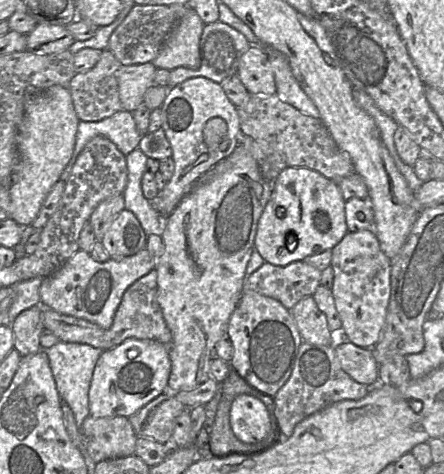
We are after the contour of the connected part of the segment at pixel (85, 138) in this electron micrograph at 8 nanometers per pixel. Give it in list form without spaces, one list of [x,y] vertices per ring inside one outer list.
[[[120,110],[97,122],[80,120],[73,153],[60,175],[60,180],[67,181],[78,155],[95,136],[101,135],[108,138],[126,156],[138,148],[142,134],[135,124],[132,113],[126,110]]]

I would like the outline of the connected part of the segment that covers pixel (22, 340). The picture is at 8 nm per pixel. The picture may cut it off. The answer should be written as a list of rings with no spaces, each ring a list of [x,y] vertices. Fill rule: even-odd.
[[[41,304],[22,311],[10,326],[14,335],[14,349],[22,357],[41,351],[40,336],[44,330]]]

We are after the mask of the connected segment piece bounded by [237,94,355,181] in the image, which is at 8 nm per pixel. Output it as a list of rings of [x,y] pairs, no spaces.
[[[276,94],[251,95],[248,103],[237,109],[242,136],[271,145],[284,157],[287,166],[309,168],[334,181],[355,173],[350,156],[339,149],[322,120],[282,102]]]

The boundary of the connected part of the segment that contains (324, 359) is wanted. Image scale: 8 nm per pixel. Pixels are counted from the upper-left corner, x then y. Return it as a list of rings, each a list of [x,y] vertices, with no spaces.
[[[302,341],[292,373],[274,399],[274,428],[283,439],[289,438],[295,426],[306,417],[330,404],[343,400],[360,400],[368,394],[368,387],[354,381],[345,373],[332,346],[312,345]]]

